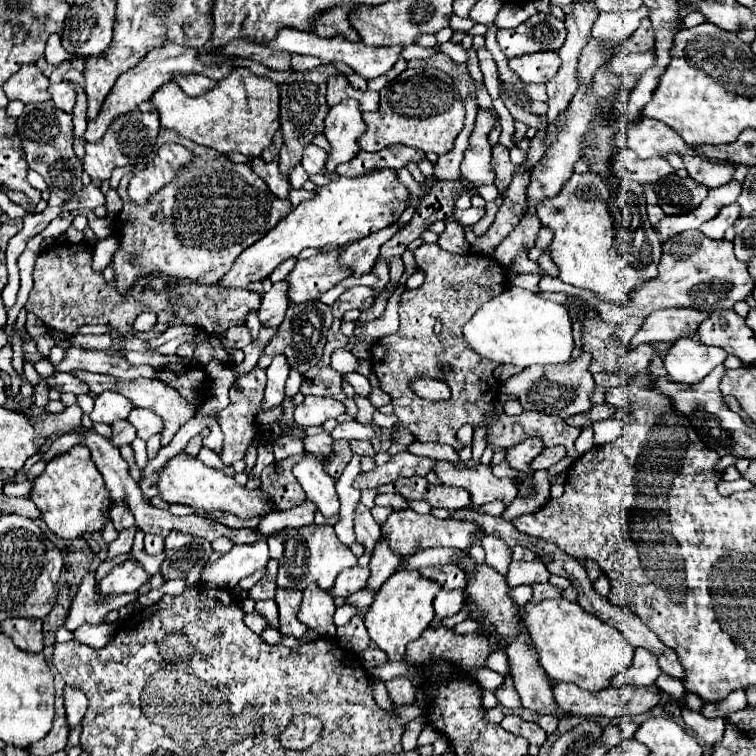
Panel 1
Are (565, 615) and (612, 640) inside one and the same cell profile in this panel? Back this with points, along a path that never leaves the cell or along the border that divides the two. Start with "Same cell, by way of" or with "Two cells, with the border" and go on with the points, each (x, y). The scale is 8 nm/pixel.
Same cell, by way of (589, 621)

